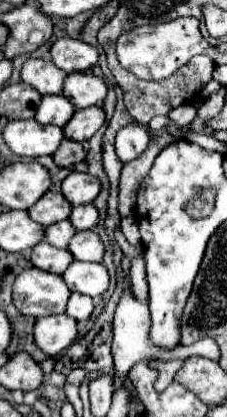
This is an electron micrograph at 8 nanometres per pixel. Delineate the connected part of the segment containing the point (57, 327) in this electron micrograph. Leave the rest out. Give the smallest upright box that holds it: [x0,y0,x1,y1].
[33,314,77,356]

